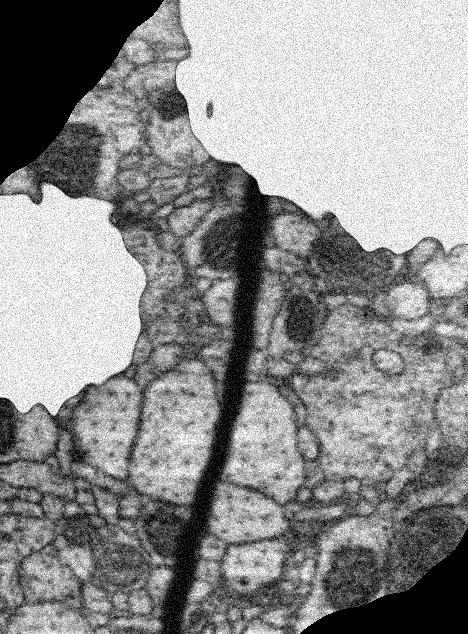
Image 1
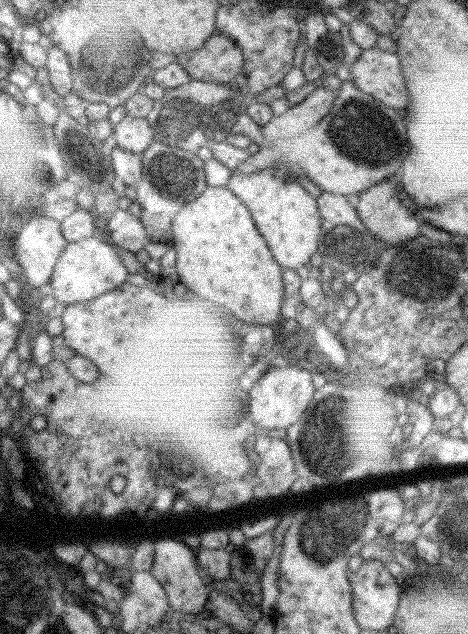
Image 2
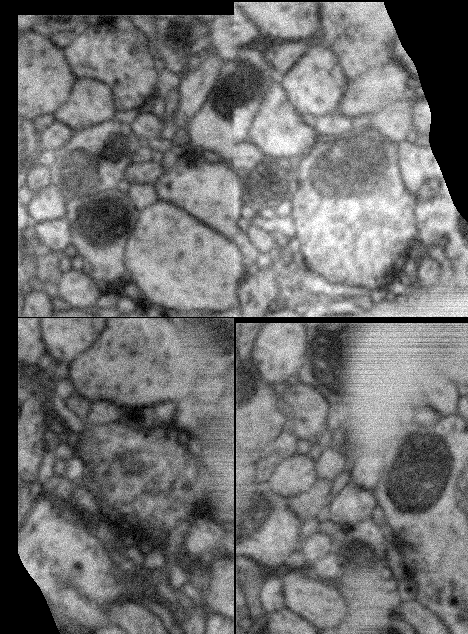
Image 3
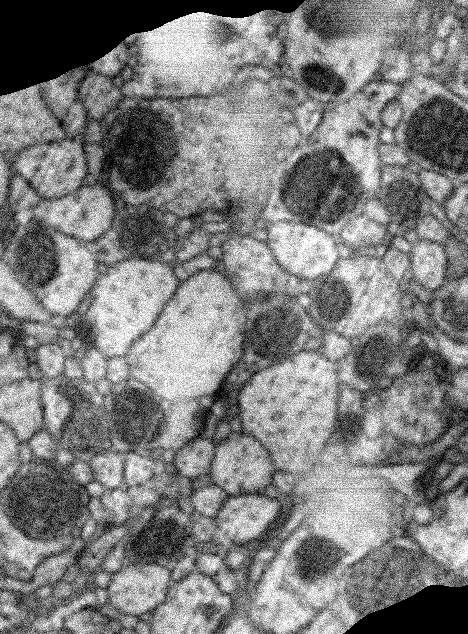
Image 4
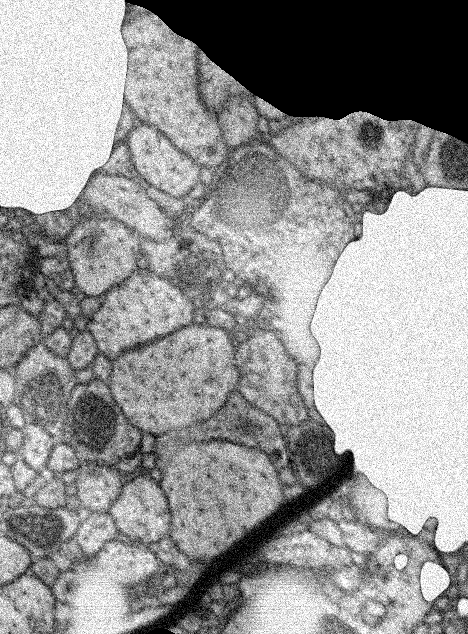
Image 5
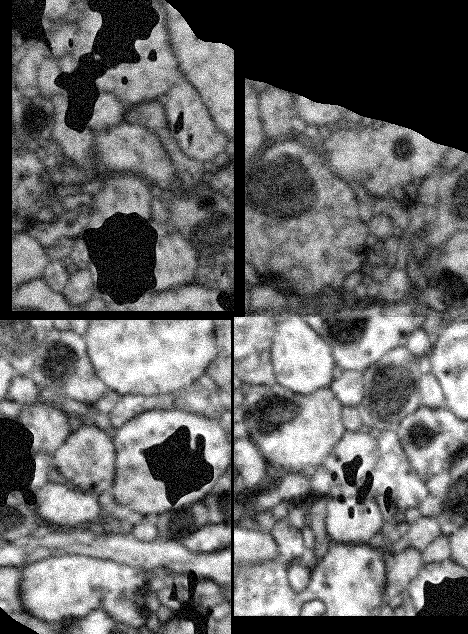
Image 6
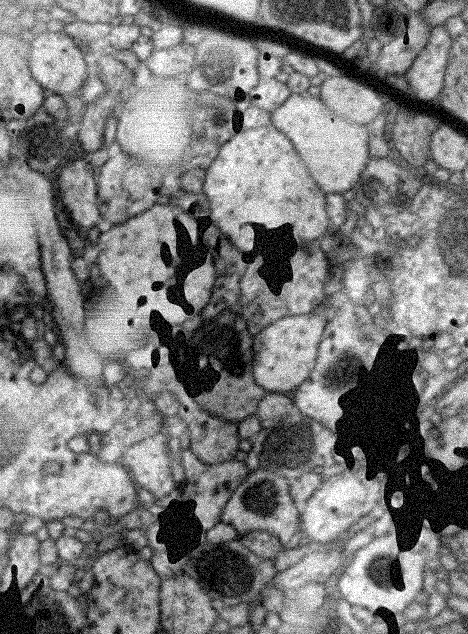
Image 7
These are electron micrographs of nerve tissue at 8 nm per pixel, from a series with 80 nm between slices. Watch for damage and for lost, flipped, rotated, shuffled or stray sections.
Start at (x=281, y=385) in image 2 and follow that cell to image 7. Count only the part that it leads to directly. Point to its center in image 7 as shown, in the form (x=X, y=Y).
(x=285, y=354)

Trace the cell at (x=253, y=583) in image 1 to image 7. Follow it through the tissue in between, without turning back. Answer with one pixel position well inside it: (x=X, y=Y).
(x=77, y=185)

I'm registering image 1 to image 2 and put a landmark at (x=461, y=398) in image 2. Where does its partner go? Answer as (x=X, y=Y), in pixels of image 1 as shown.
(x=113, y=169)

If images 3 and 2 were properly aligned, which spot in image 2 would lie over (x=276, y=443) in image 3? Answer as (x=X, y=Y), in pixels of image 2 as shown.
(x=231, y=486)

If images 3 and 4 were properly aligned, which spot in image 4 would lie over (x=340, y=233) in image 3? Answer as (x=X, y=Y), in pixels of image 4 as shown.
(x=202, y=170)

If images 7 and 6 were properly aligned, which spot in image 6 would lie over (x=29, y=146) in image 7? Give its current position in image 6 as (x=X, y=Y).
(x=8, y=530)

